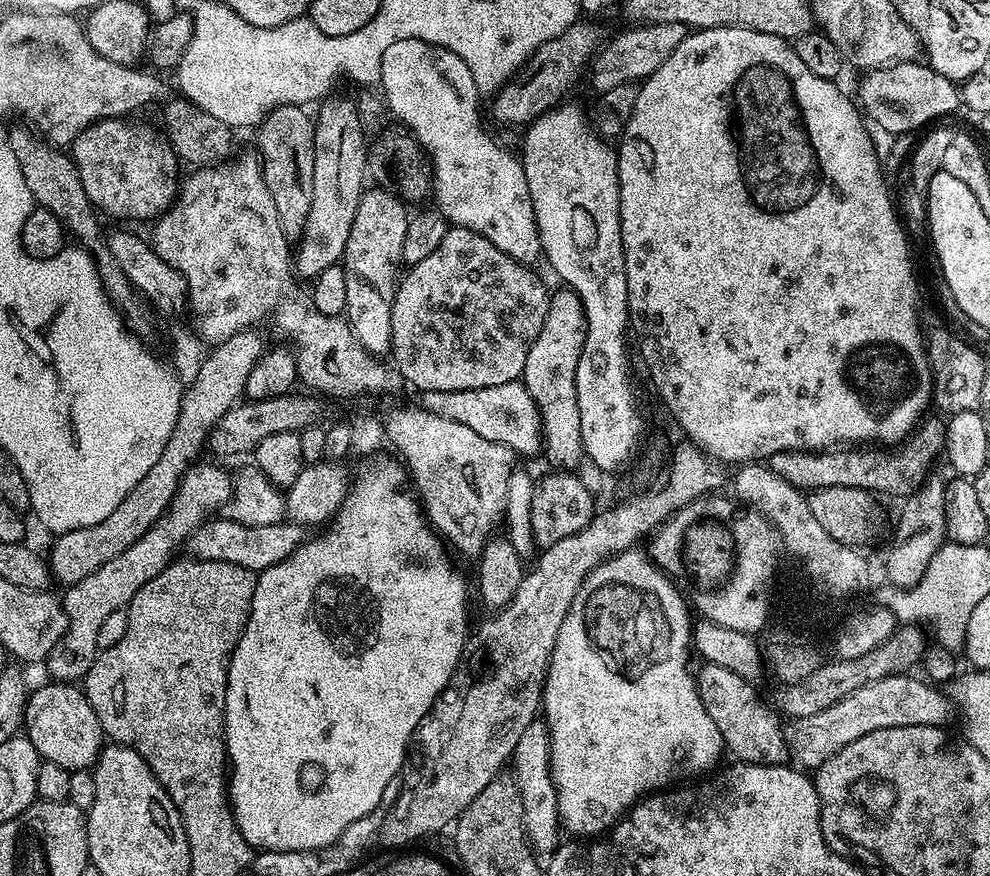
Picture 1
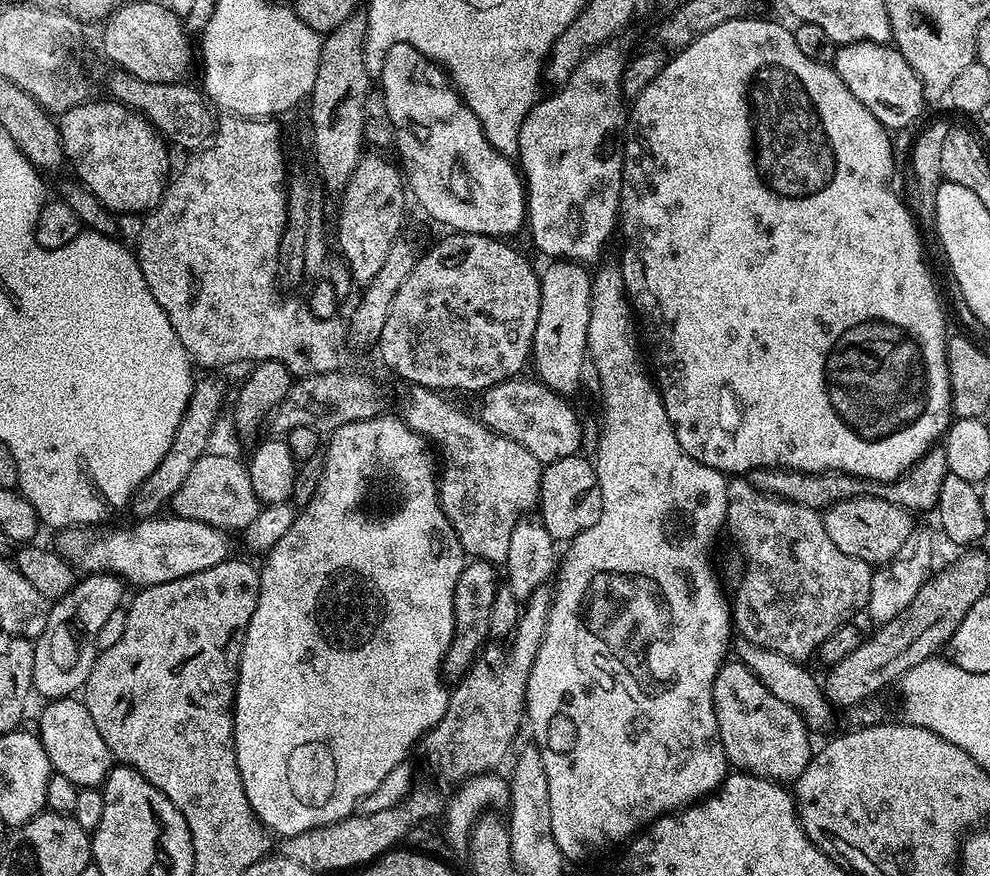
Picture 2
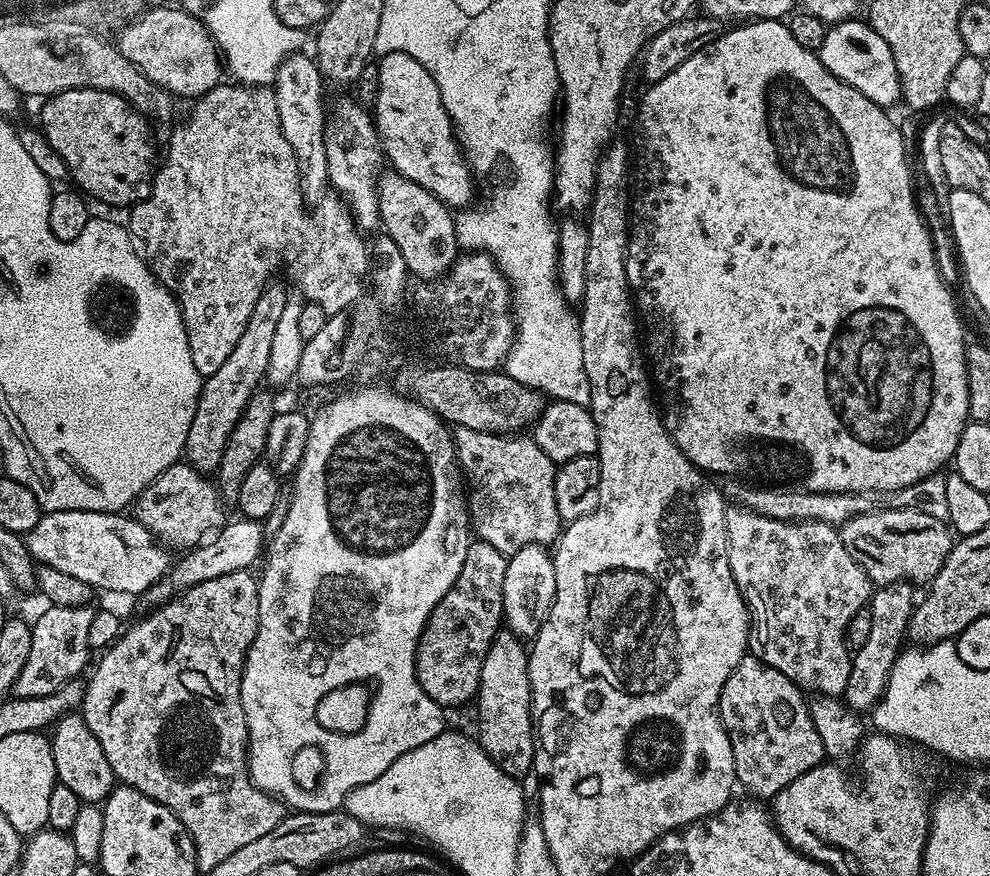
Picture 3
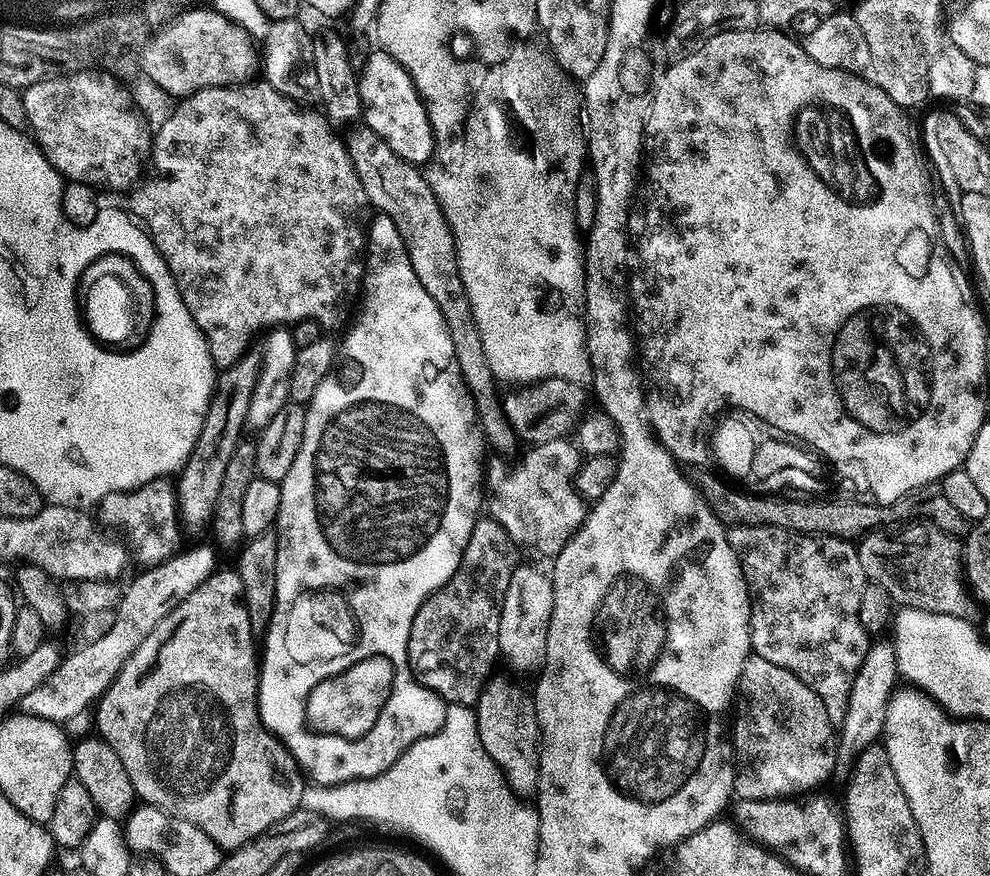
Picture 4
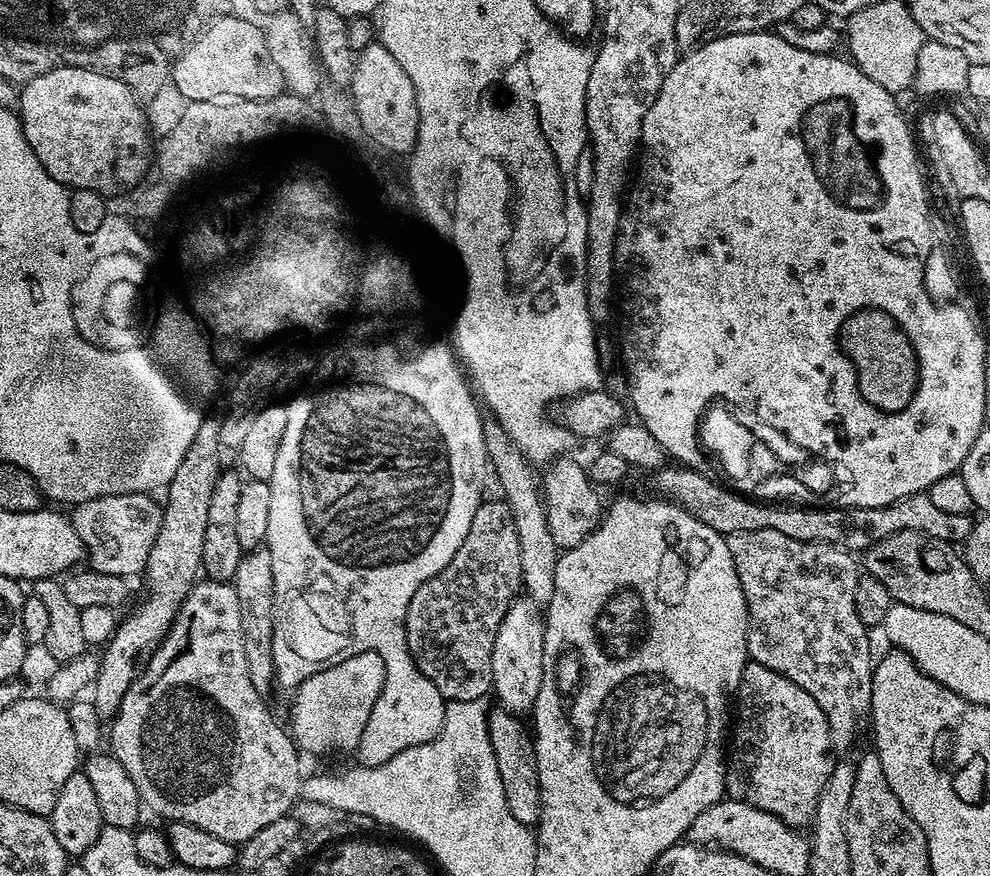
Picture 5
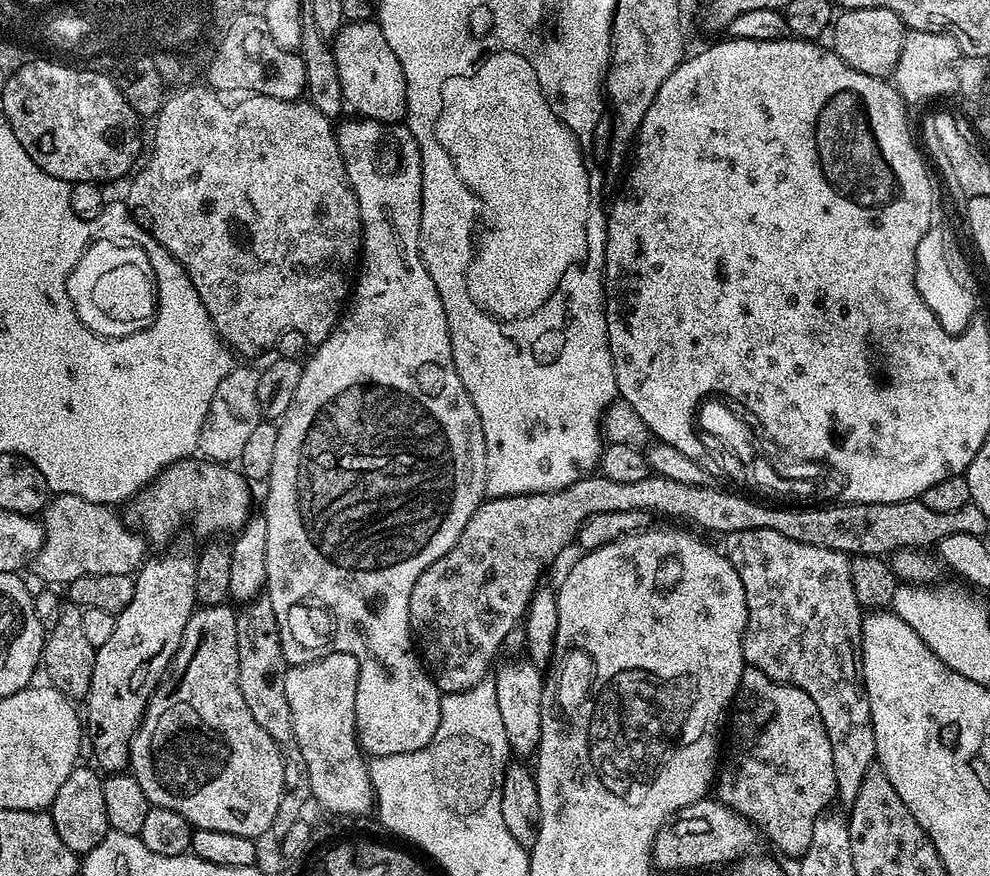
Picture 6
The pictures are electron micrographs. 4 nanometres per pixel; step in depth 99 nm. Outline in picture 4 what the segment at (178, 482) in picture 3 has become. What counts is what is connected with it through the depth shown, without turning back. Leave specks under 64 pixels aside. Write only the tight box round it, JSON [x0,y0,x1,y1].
[98,478,181,568]

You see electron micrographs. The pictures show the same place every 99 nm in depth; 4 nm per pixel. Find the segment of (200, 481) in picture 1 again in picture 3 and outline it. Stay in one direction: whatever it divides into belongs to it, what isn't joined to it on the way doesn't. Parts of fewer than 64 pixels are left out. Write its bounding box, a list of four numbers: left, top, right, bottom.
[14,606,93,698]

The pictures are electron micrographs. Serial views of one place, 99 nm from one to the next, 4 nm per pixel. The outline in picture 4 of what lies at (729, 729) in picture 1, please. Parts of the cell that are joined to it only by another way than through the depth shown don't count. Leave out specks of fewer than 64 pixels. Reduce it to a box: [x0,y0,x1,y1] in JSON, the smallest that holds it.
[730,654,838,800]

